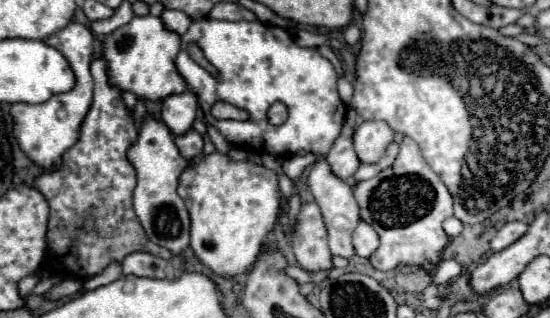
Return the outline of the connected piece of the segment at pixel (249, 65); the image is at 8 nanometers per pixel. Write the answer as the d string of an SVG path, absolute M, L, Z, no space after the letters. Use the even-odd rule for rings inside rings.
M208 17L194 21L182 35L182 51L178 53L176 67L188 87L198 95L206 123L214 125L236 145L252 145L256 151L274 153L278 157L290 157L296 151L326 155L342 131L346 105L338 97L336 69L318 53L318 49L298 47L282 27L264 25L260 21L216 21ZM190 43L196 43L202 49L204 57L220 71L220 77L212 77L190 59ZM216 101L246 109L250 121L214 119L210 109ZM276 101L282 101L288 107L288 119L278 127L270 125L266 117L268 107Z

